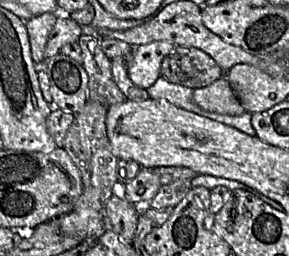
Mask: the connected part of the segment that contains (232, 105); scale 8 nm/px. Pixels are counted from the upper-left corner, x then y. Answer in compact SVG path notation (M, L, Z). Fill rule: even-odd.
M225 76L206 87L193 89L193 100L205 111L228 116L241 116L245 113Z

